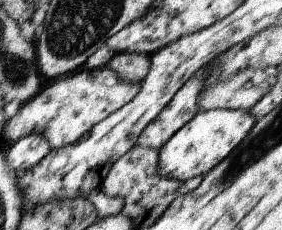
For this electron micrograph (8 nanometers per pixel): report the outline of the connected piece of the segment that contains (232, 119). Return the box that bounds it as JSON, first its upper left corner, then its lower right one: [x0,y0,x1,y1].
[159,109,256,181]

